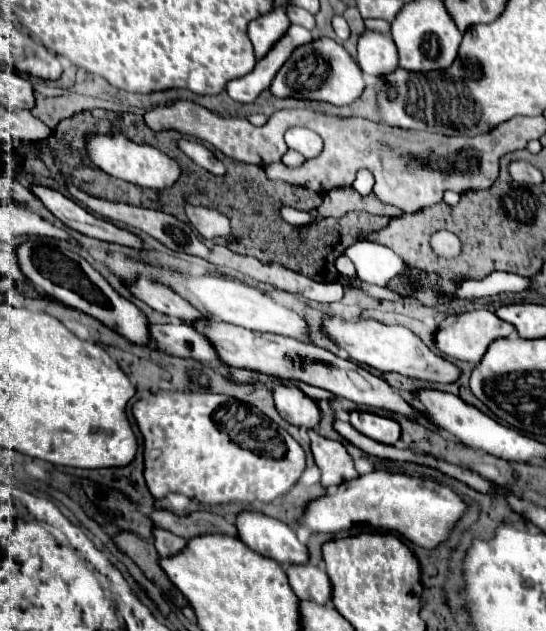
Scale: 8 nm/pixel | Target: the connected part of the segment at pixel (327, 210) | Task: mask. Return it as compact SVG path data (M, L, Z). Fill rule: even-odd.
M338 188L328 192L322 206L318 206L316 210L322 218L342 218L350 210L368 210L370 200L374 200L372 194L370 198L364 198L354 188Z

